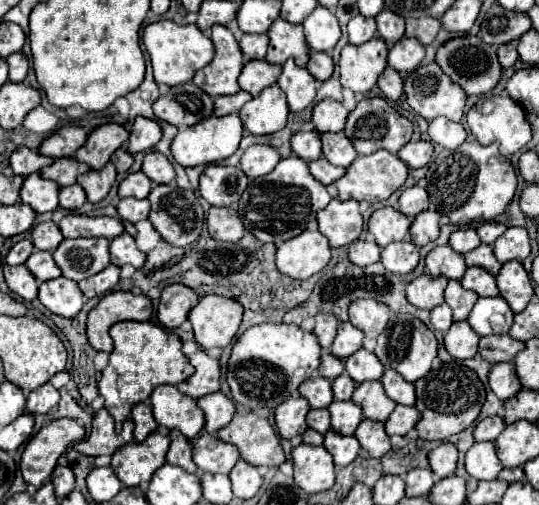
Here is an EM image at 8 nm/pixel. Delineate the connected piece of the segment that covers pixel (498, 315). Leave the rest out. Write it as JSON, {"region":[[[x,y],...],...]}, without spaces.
{"region":[[[501,296],[495,298],[479,298],[467,318],[471,328],[479,336],[489,334],[507,334],[513,324],[513,312]]]}

